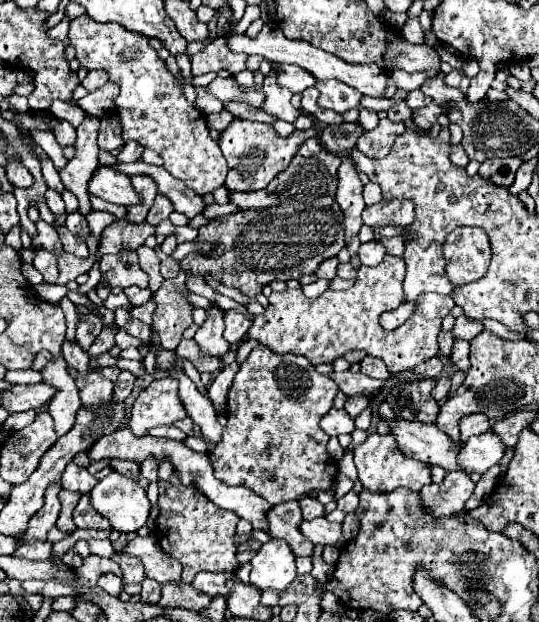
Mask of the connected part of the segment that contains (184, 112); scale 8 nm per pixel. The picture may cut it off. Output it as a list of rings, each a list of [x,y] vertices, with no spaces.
[[[89,16],[71,20],[69,44],[75,46],[81,66],[87,70],[103,68],[111,80],[121,84],[121,94],[115,100],[115,114],[123,124],[123,140],[137,140],[143,148],[155,150],[165,160],[165,170],[183,180],[193,192],[207,194],[223,186],[227,162],[217,142],[209,136],[205,114],[199,112],[181,92],[179,80],[165,68],[157,52],[147,44],[149,38],[129,32],[123,26],[109,22],[97,24]]]

